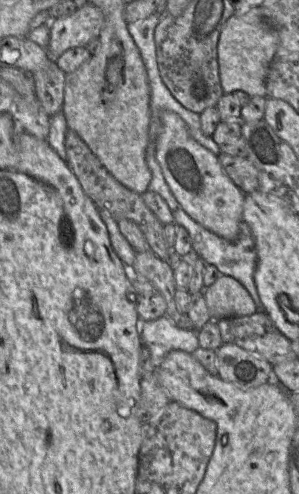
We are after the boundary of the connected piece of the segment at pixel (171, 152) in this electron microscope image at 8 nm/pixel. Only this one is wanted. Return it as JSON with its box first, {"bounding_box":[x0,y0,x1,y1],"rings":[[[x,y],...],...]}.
{"bounding_box":[155,111,246,240],"rings":[[[163,111],[161,114],[161,131],[156,140],[155,156],[181,208],[209,231],[226,240],[236,240],[246,194],[224,172],[217,156],[190,135],[186,123],[175,112]]]}

